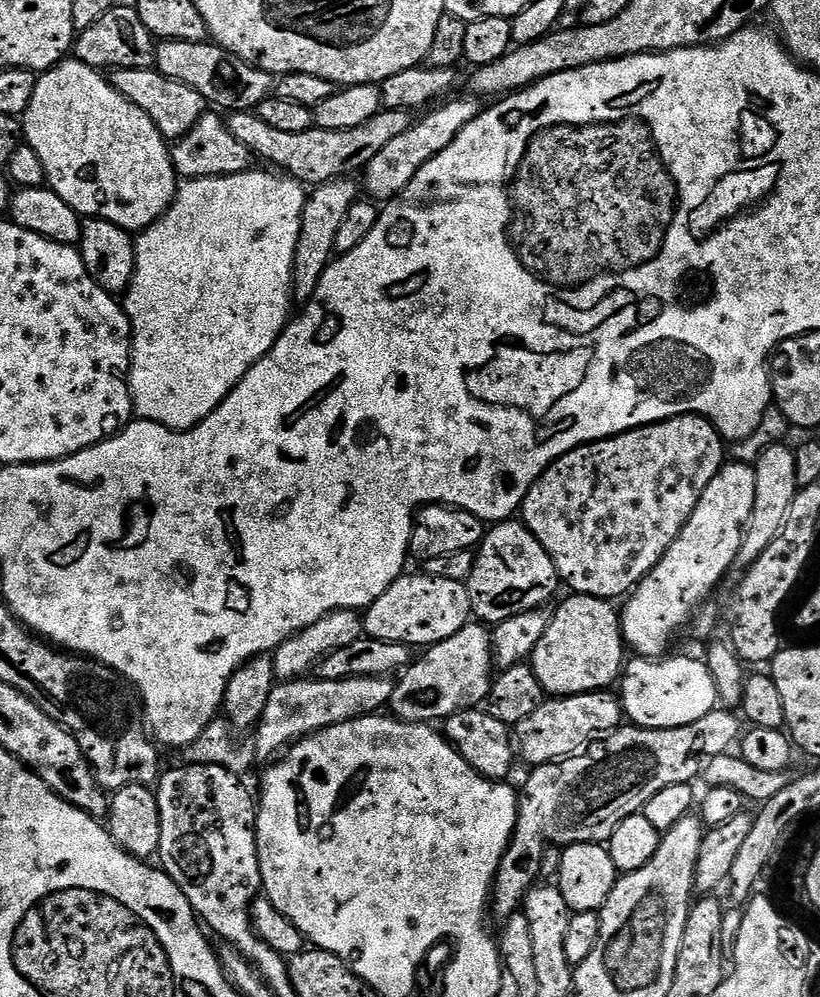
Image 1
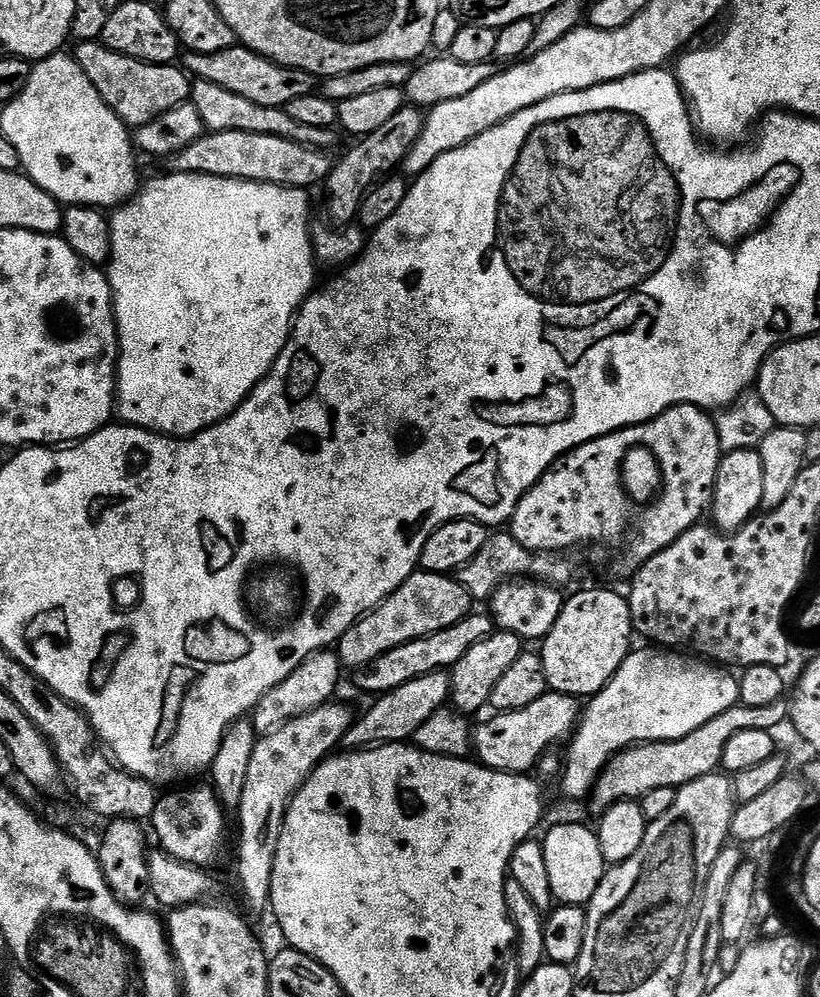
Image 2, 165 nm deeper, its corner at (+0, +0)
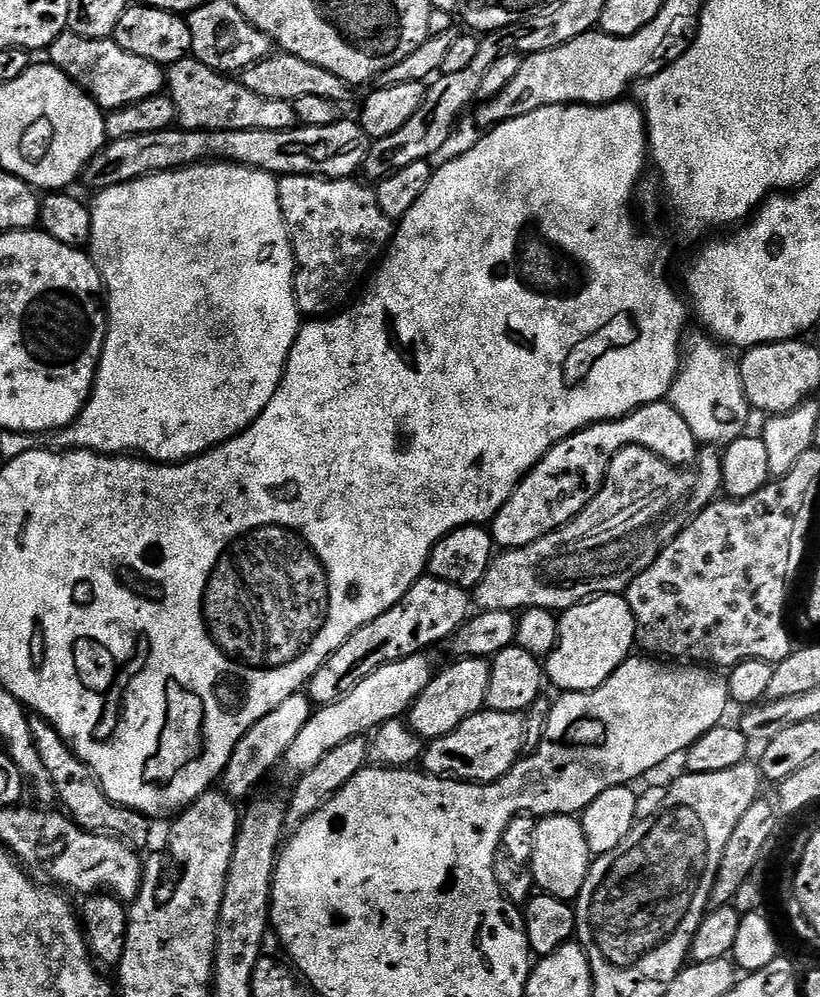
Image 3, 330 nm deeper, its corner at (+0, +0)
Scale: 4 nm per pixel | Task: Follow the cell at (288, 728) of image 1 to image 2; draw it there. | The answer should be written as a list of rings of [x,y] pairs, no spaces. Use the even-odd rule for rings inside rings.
[[[336,703],[322,704],[298,718],[287,720],[272,732],[263,733],[256,741],[254,754],[250,754],[250,770],[246,774],[246,786],[242,786],[242,802],[238,809],[240,845],[236,848],[236,876],[240,879],[245,902],[256,912],[263,908],[265,911],[272,899],[274,854],[288,803],[312,771],[333,755],[352,725],[354,713],[346,705]]]

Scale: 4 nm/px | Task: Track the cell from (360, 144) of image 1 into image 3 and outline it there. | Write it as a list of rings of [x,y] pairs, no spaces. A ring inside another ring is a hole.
[[[185,58],[171,65],[166,72],[166,92],[171,96],[174,106],[176,107],[176,118],[181,128],[188,128],[191,132],[225,132],[226,130],[278,130],[285,132],[300,124],[300,119],[296,113],[295,104],[287,104],[286,102],[278,102],[275,98],[262,98],[262,94],[254,94],[254,90],[246,90],[246,86],[240,84],[239,79],[229,78],[225,73],[210,70],[210,66],[206,66],[202,62],[198,62],[194,58]]]

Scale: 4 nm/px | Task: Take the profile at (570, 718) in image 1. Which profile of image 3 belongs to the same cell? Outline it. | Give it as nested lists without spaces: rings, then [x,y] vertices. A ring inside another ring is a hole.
[[[481,710],[466,718],[458,730],[431,741],[422,757],[423,771],[438,778],[464,780],[467,784],[493,784],[525,755],[524,743],[528,737],[528,722],[518,712]]]

